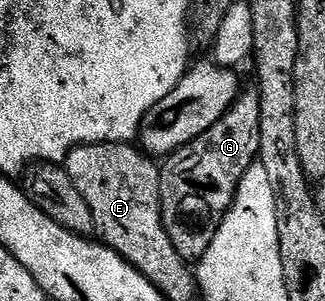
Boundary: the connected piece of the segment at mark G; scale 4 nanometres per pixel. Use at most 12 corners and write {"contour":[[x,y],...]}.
{"contour":[[258,89],[166,155],[163,227],[209,252],[261,148]]}

